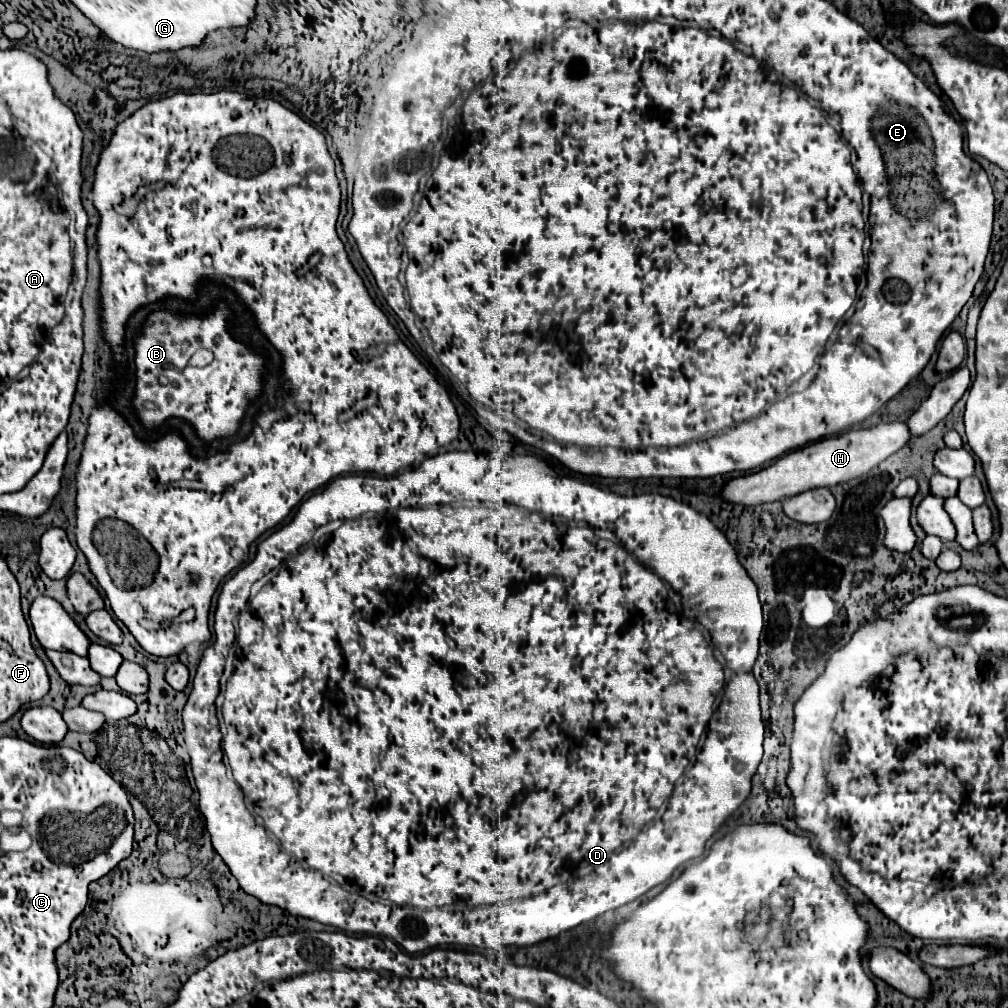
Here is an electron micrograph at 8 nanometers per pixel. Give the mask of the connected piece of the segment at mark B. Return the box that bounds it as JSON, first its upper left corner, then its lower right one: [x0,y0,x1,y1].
[134,304,266,442]

